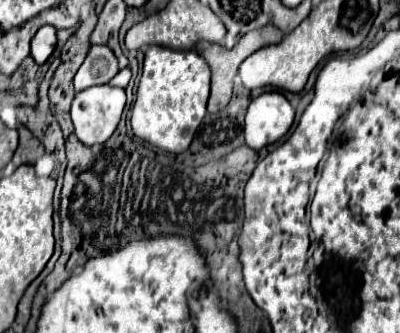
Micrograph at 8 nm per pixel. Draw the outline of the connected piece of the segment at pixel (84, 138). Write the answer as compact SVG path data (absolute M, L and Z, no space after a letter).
M103 84L77 92L71 104L71 118L77 138L87 146L109 140L121 120L123 108L123 88Z

